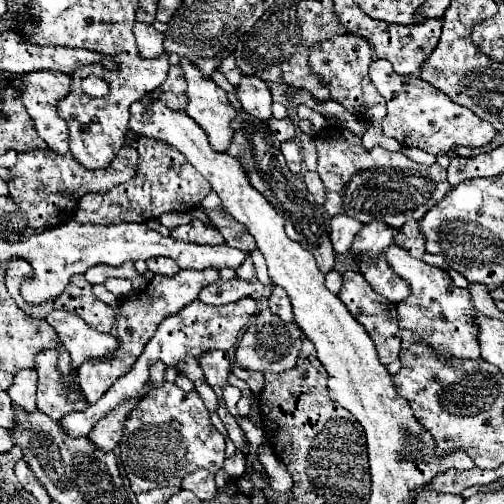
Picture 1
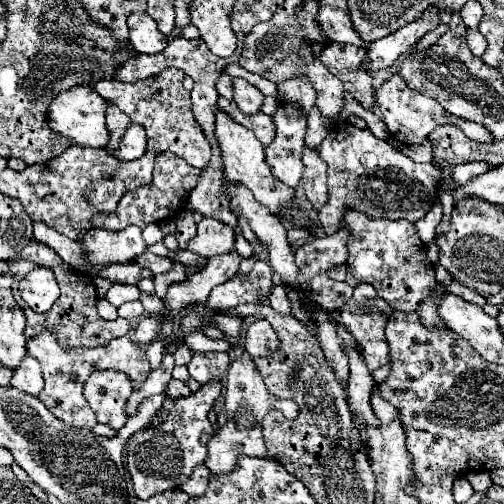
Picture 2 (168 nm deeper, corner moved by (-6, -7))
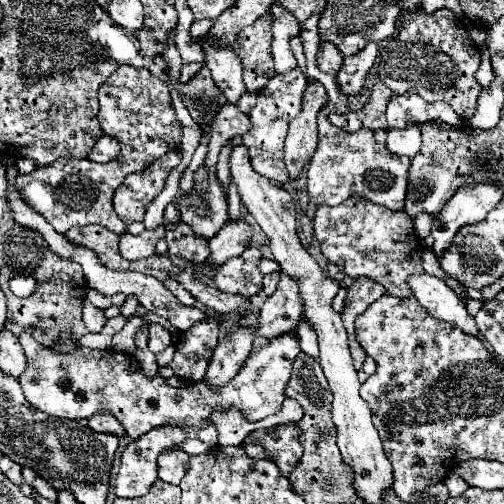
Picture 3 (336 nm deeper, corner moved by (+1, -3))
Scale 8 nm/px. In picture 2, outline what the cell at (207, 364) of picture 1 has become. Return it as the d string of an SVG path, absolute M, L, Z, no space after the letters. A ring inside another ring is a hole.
M199 352L187 364L189 376L193 380L197 380L199 384L211 382L213 376L225 378L227 368L229 368L229 356L225 352L221 352L221 354L219 352Z

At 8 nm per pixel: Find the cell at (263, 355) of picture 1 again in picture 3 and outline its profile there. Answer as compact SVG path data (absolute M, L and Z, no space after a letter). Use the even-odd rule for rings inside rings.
M280 272L280 282L276 292L260 308L256 336L271 339L284 334L286 330L292 332L302 316L302 310L304 304L300 304L300 292L296 288L296 280Z

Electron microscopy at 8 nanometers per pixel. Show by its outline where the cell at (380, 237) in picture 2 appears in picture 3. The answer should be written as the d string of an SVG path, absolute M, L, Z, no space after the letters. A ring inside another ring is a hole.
M346 200L344 204L330 208L320 206L314 218L314 234L320 242L322 254L344 268L350 278L368 276L386 288L388 296L410 298L408 276L424 272L422 246L416 236L412 218L406 212L392 212L378 204L362 204L358 200Z

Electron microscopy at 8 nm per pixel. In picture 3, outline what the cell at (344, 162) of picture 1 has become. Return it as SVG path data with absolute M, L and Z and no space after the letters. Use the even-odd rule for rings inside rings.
M318 116L318 148L308 164L308 198L314 206L338 206L348 198L358 198L400 212L404 210L408 172L410 158L396 156L384 144L378 144L372 130L344 132Z

